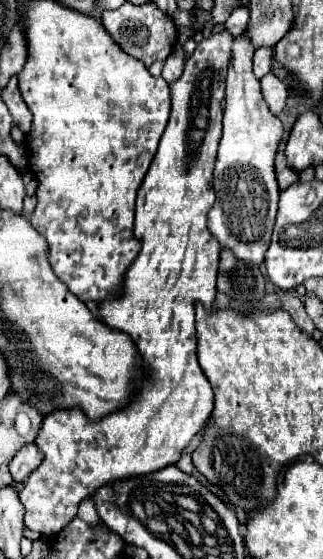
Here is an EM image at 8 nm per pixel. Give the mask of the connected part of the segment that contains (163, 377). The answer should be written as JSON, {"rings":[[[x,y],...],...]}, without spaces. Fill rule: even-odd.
{"rings":[[[229,30],[215,32],[203,38],[193,56],[185,64],[185,72],[175,80],[171,88],[171,118],[161,136],[157,154],[149,166],[149,172],[137,192],[137,212],[135,212],[135,236],[141,240],[143,248],[133,260],[125,274],[123,296],[109,298],[99,306],[101,320],[125,334],[131,336],[143,360],[151,366],[151,376],[141,384],[139,396],[119,412],[107,416],[107,420],[89,422],[81,410],[59,410],[49,414],[43,420],[39,436],[35,440],[37,448],[43,454],[43,462],[31,476],[23,482],[19,498],[25,506],[25,526],[43,538],[57,534],[71,518],[77,516],[77,504],[91,496],[99,486],[113,482],[117,478],[141,476],[157,472],[169,464],[175,464],[181,458],[183,448],[189,440],[203,430],[207,418],[213,410],[213,390],[197,362],[197,334],[195,334],[195,304],[201,302],[205,312],[213,310],[217,296],[217,268],[221,246],[211,236],[207,228],[207,212],[215,204],[213,184],[213,160],[221,136],[221,102],[225,98],[225,76],[231,60],[233,36]],[[197,120],[205,120],[205,130],[201,140],[191,140],[191,132],[197,130]]]}

